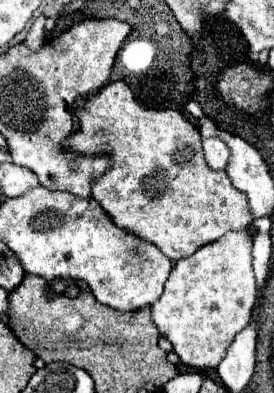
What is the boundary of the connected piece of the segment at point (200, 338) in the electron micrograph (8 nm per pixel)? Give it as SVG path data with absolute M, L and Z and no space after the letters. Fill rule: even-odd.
M249 229L227 233L213 245L203 245L193 255L177 261L151 315L163 337L169 337L179 359L197 369L215 369L225 357L235 335L249 323L257 295L251 267L253 237Z

